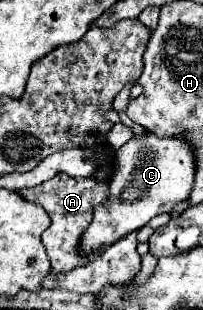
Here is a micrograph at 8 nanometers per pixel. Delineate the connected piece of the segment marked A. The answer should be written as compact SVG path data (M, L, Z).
M59 173L57 177L53 177L51 181L37 185L33 189L21 189L19 195L23 195L23 199L41 205L47 215L51 217L51 225L49 229L43 233L43 245L47 249L47 255L51 259L51 267L55 273L59 271L71 271L73 267L85 265L89 259L81 257L77 247L79 247L79 239L85 227L89 227L91 217L93 217L93 207L101 205L107 195L109 189L103 183L97 183L95 179L87 177L87 179L75 179L75 177L67 177L65 173Z

